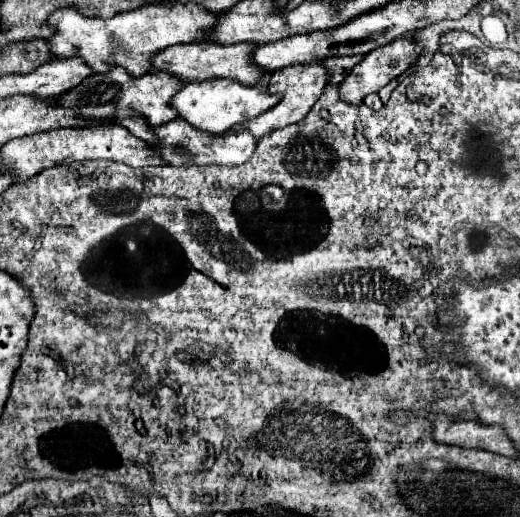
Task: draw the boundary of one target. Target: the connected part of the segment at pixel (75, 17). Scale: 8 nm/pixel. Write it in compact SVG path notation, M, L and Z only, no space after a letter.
M158 3L144 5L134 11L116 13L112 19L86 17L76 9L58 9L48 21L58 31L48 39L50 49L56 57L82 57L96 71L104 73L112 67L124 67L132 77L142 77L152 69L152 57L172 45L198 43L218 25L218 15L198 3Z

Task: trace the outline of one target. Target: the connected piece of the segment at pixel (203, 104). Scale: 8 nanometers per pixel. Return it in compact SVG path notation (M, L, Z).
M212 79L212 81L204 81L204 83L188 83L186 87L182 87L178 91L178 95L174 95L172 107L176 107L180 111L180 117L186 119L188 123L192 123L196 129L204 129L212 135L218 135L218 133L232 129L234 125L240 125L240 123L268 111L278 101L280 101L280 95L264 93L258 87L250 87L250 85L238 83L234 79Z

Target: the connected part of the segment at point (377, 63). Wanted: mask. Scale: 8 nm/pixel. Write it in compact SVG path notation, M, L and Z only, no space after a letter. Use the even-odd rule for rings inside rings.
M396 39L396 43L388 43L388 47L378 47L376 51L370 51L364 55L364 59L350 71L350 75L340 85L340 97L348 103L362 103L362 99L370 93L378 93L384 85L388 85L392 79L402 75L410 65L414 65L424 53L424 47L420 47L414 39Z

